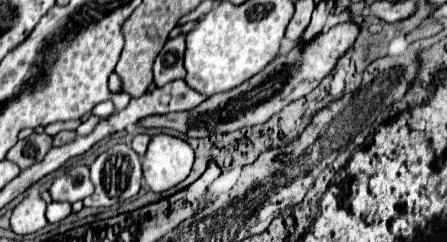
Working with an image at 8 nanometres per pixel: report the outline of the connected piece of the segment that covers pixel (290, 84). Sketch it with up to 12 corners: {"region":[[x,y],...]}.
{"region":[[349,19],[191,111],[139,125],[187,137],[265,123],[355,43]]}

